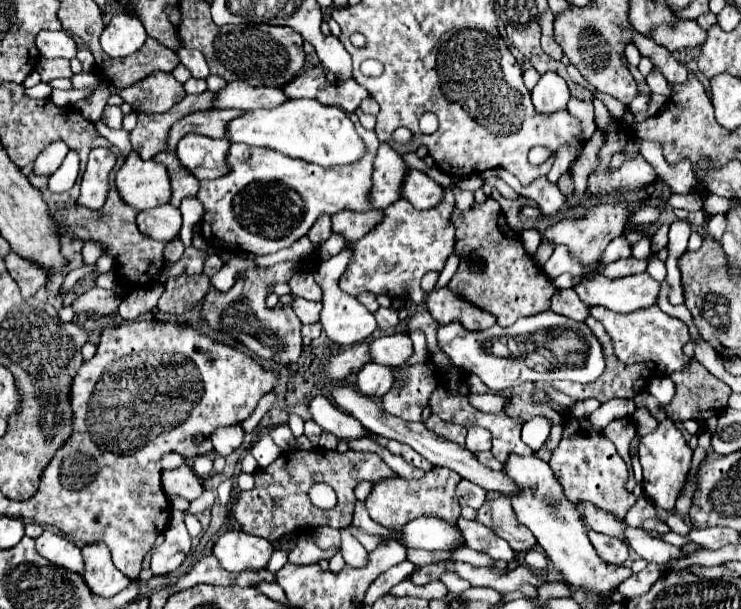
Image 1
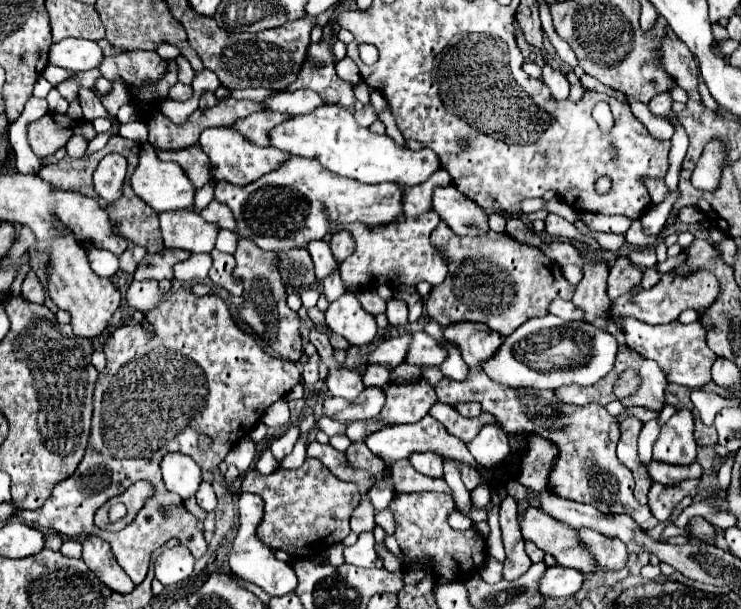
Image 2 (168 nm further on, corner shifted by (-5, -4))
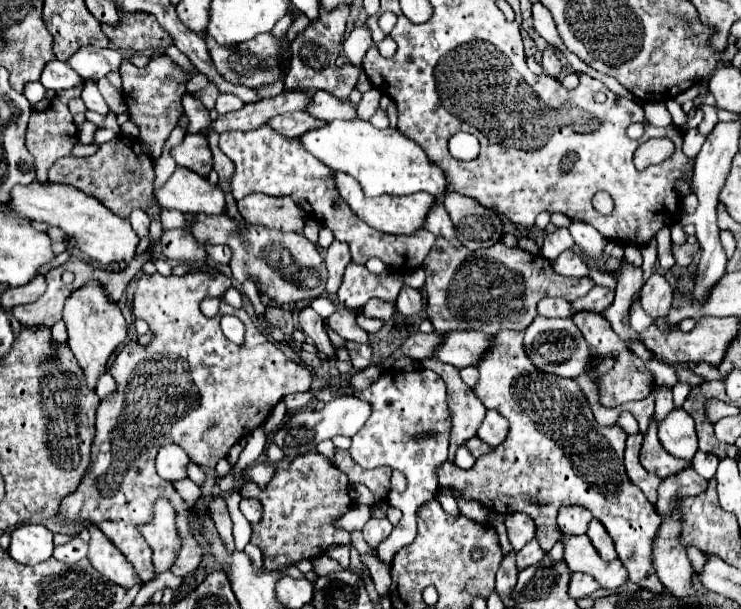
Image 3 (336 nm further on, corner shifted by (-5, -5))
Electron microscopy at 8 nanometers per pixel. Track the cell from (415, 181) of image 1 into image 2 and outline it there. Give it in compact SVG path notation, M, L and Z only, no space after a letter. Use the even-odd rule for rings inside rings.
M454 186L434 190L434 212L454 230L458 236L482 236L488 234L488 214Z

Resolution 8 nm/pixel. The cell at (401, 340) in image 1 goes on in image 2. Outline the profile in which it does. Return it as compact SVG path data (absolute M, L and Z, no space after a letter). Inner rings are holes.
M416 332L412 336L406 362L416 366L440 366L446 360L444 342L446 342L444 338L436 340L436 338L430 338L426 332Z

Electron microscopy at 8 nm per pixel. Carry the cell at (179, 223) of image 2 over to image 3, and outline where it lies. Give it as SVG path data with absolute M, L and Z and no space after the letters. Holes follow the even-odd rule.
M162 209L162 227L164 229L188 229L194 239L206 245L230 245L234 259L229 264L233 278L242 284L246 279L256 281L260 291L274 299L276 303L298 303L304 299L314 299L324 293L326 285L326 265L316 249L302 233L282 233L266 231L264 227L248 227L246 233L238 233L238 225L226 215L196 215L194 221L188 221L180 211Z

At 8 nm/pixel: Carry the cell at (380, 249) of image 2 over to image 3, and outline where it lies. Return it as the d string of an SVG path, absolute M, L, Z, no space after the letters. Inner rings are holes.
M270 129L270 133L262 137L220 137L218 147L236 165L232 178L234 199L242 199L248 193L256 191L268 195L292 195L296 203L302 203L308 215L318 219L320 225L328 227L334 233L334 239L346 241L350 245L354 263L364 265L370 257L380 257L386 263L386 267L394 273L404 273L404 269L408 269L406 273L412 273L424 265L428 251L436 241L436 235L426 229L418 229L410 235L390 235L374 231L372 227L362 223L350 211L350 207L346 207L338 191L334 191L334 171L318 159L314 159L314 155L310 155L308 151L302 151L296 139L286 139Z

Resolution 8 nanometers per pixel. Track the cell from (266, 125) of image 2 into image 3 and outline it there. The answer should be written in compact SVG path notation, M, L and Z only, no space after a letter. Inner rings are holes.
M296 111L296 113L290 113L290 115L288 113L278 115L278 117L268 121L270 127L274 127L280 135L290 137L290 139L294 139L296 135L302 135L302 133L314 129L314 127L320 127L320 123L322 121L314 119L312 115L306 115L304 111Z

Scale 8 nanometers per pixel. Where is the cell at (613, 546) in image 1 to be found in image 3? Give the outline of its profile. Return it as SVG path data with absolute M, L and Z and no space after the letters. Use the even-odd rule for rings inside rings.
M592 519L590 525L588 525L588 533L586 533L592 541L592 545L596 547L598 555L604 559L604 561L614 561L618 555L616 555L616 547L614 547L614 541L610 539L606 527L602 527L602 523L598 523L598 519Z

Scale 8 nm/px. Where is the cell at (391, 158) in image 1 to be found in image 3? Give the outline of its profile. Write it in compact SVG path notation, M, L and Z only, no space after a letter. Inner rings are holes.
M436 197L434 207L426 213L426 229L432 231L434 235L440 235L440 237L446 237L446 239L456 237L454 225L452 225L452 221L450 221L448 211L444 209L442 197Z

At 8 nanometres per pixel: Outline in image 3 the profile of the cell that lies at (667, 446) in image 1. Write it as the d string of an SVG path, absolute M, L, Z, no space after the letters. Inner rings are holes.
M672 409L670 415L658 427L658 439L662 447L678 459L690 461L698 451L698 437L694 431L694 419L684 409Z

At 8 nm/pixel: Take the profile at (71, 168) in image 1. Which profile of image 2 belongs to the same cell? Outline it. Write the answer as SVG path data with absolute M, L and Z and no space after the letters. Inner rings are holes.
M114 124L114 128L109 133L98 134L93 140L91 140L88 144L88 148L86 149L85 156L89 156L93 152L96 152L102 149L108 142L108 140L118 134L119 125Z

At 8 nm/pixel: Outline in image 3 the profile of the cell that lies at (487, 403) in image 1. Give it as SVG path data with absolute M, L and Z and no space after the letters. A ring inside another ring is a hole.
M424 359L422 365L426 369L432 369L434 373L438 373L448 387L448 407L450 407L450 415L452 415L450 457L448 459L454 461L454 451L460 447L462 441L476 435L476 429L480 427L486 409L484 409L482 401L476 399L472 389L466 383L462 383L456 367L450 367L446 363L434 363L432 359Z

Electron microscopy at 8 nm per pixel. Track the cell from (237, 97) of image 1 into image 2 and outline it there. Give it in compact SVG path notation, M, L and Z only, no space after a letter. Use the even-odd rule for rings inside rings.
M286 90L264 100L264 104L268 110L296 116L296 114L310 114L310 110L316 110L318 106L324 106L326 102L314 90L296 90L296 92Z

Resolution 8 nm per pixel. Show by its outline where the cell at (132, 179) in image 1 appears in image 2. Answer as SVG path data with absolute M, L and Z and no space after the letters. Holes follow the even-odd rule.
M144 144L142 154L140 154L140 162L138 168L132 176L132 190L148 204L152 206L158 214L166 212L166 210L184 210L184 208L192 208L194 206L194 194L196 188L194 184L186 178L186 172L182 170L182 166L178 166L176 162L162 162L156 156L156 150L150 144Z

